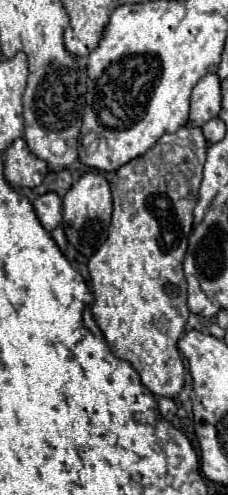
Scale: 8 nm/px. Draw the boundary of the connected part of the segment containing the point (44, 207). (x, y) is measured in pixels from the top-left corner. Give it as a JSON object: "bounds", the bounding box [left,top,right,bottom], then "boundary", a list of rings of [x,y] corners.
{"bounds":[34,192,62,232],"boundary":[[[46,192],[34,200],[36,214],[42,226],[52,232],[56,226],[62,224],[62,198],[56,192]]]}

